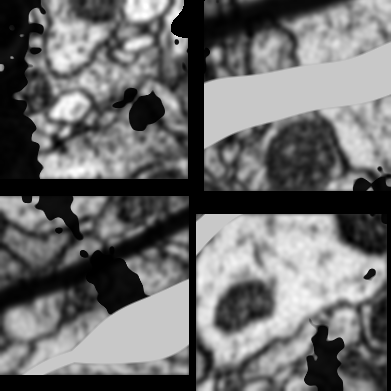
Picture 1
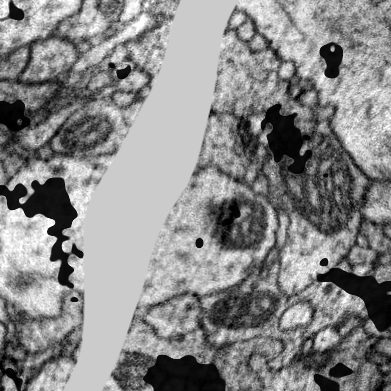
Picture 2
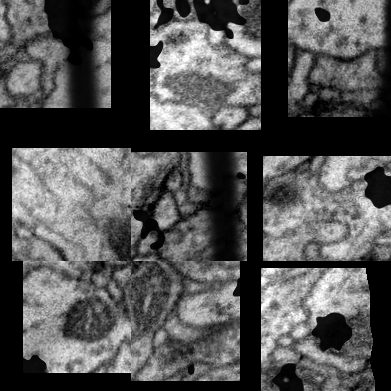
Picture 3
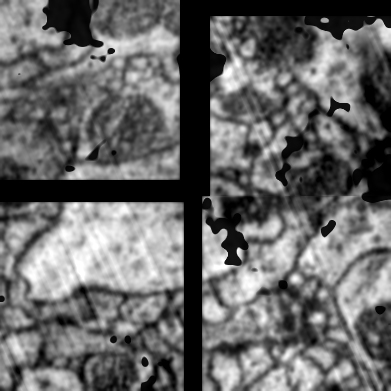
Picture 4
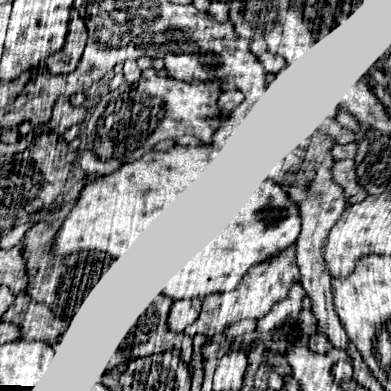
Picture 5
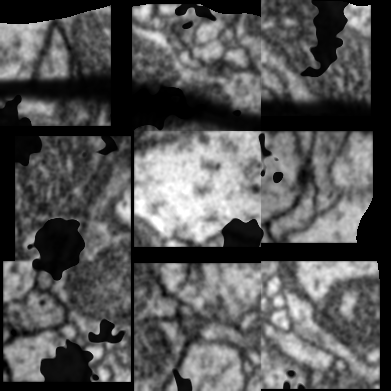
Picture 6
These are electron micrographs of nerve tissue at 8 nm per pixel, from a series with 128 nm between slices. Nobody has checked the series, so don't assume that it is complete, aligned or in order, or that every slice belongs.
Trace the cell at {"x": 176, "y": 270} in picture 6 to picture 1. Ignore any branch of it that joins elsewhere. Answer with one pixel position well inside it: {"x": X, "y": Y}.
{"x": 345, "y": 329}

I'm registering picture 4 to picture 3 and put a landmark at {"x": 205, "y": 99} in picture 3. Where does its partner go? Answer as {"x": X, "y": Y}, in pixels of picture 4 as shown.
{"x": 236, "y": 116}

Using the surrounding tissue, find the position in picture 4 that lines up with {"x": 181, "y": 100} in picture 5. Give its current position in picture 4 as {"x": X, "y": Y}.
{"x": 218, "y": 133}

